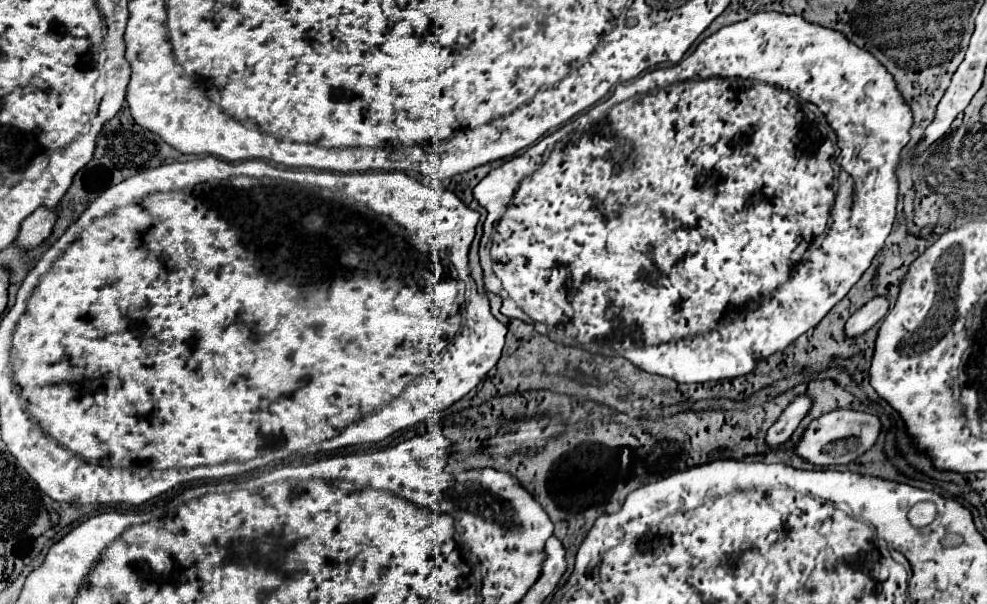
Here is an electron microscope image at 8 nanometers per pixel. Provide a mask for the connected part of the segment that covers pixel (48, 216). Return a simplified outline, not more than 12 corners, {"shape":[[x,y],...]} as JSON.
{"shape":[[44,205],[22,221],[16,243],[40,245],[52,233],[56,209]]}

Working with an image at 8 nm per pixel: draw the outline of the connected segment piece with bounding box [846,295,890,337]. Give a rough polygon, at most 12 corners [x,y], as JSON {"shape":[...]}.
{"shape":[[880,295],[860,307],[846,323],[856,337],[888,313],[888,297]]}

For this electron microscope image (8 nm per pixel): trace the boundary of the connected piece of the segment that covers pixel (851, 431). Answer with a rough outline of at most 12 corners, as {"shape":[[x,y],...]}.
{"shape":[[838,409],[796,443],[814,465],[846,465],[874,447],[882,423]]}

